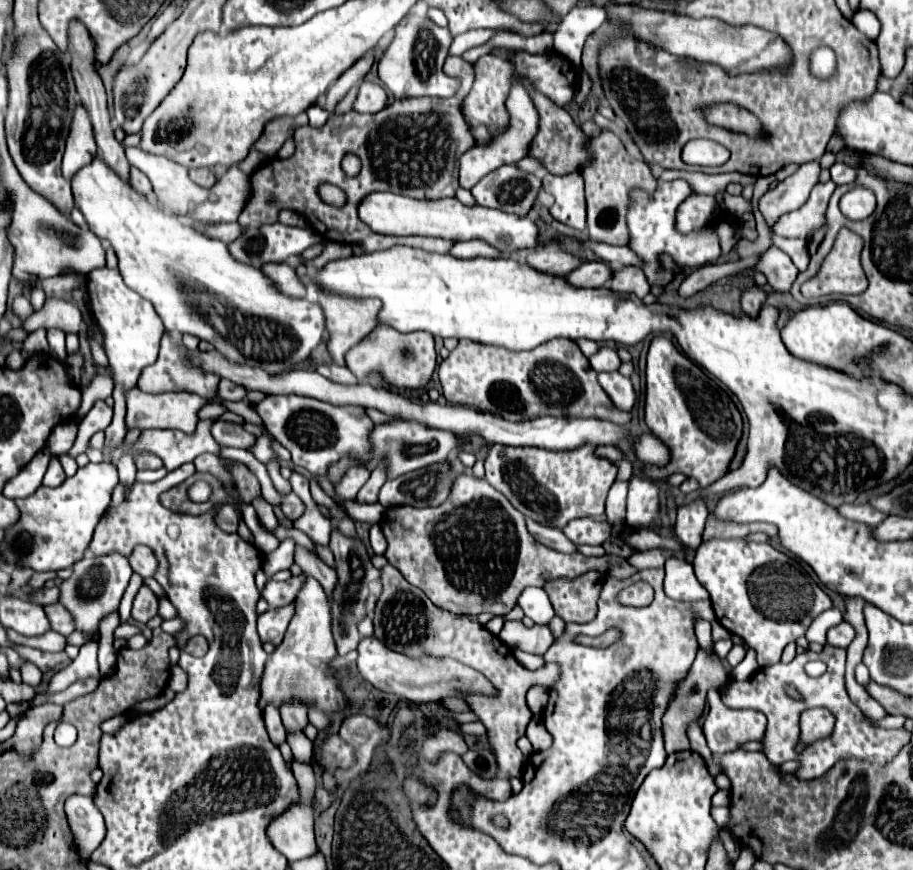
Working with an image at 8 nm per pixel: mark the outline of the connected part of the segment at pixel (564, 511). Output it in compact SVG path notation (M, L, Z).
M492 445L486 453L486 481L496 487L500 493L506 495L506 499L526 517L562 529L568 521L578 517L602 517L604 515L604 501L606 495L616 481L618 467L606 459L594 457L594 447L584 445L574 451L548 451L538 447L508 447L508 445Z

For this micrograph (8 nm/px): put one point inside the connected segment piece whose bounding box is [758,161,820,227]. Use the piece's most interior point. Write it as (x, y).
(791, 193)

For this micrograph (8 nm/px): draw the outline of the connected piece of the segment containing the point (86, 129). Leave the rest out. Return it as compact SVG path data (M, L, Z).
M78 105L76 113L74 113L70 135L66 141L66 153L62 159L62 175L66 177L66 181L72 181L74 173L78 173L78 169L90 165L90 161L94 161L94 157L96 157L96 141L94 141L92 125L90 125L86 109L82 105Z

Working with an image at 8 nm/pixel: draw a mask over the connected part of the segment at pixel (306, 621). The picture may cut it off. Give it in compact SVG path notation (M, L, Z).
M304 573L304 583L298 591L298 597L294 599L294 607L296 613L288 625L284 641L268 657L262 675L260 707L264 707L268 701L280 705L286 697L302 697L314 699L322 711L338 711L344 707L344 697L336 689L336 681L324 675L326 663L336 655L336 645L330 629L332 613L322 585L318 585L318 581L308 573Z

